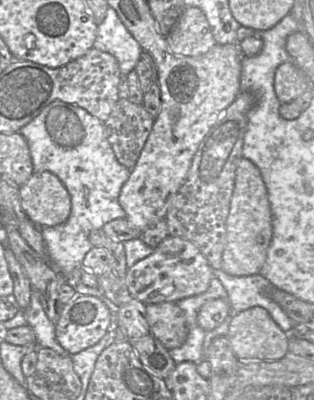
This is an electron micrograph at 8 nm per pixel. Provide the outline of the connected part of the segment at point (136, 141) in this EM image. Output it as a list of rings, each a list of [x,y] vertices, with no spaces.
[[[119,99],[104,121],[107,139],[120,164],[132,169],[153,128],[155,118],[130,100]]]

